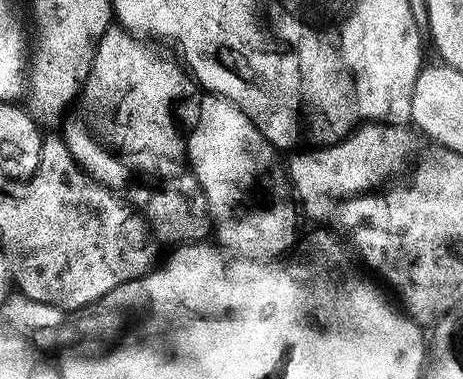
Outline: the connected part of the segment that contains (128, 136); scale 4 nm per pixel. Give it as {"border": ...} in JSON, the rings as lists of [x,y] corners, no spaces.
{"border":[[[119,24],[109,26],[96,45],[92,67],[82,82],[82,117],[88,129],[117,152],[133,150],[136,154],[157,154],[160,158],[176,158],[185,153],[186,142],[182,130],[180,134],[176,127],[172,109],[176,102],[191,96],[194,79],[177,59],[176,63],[159,48]]]}

